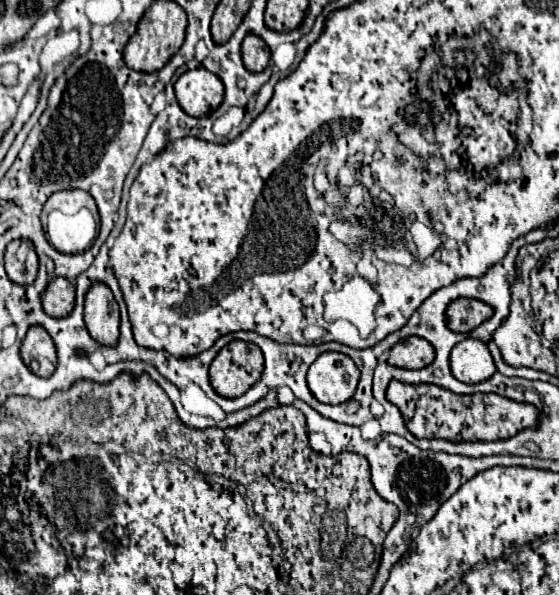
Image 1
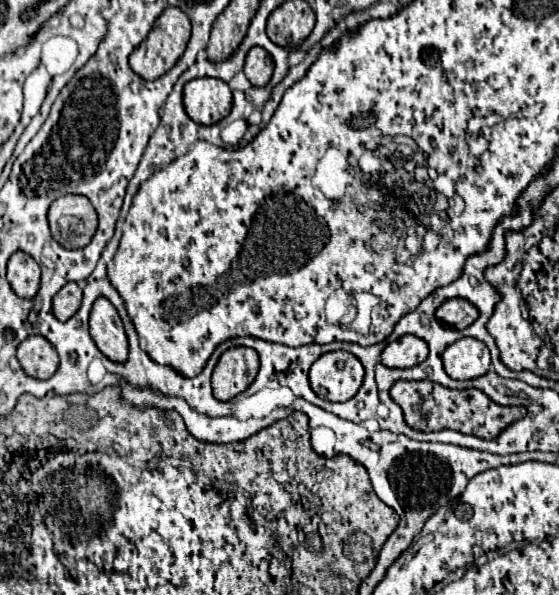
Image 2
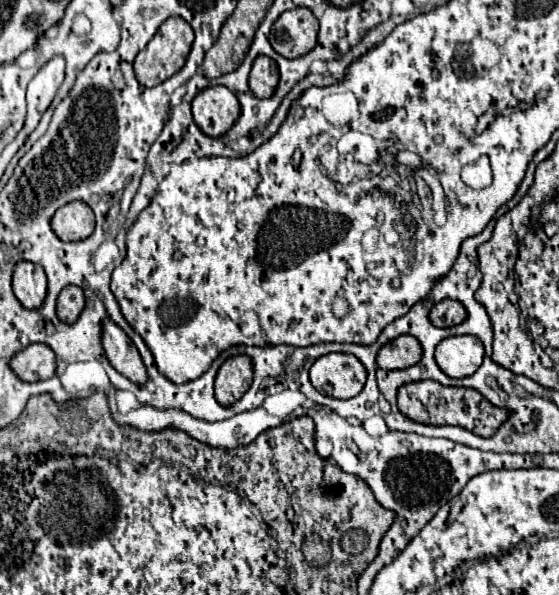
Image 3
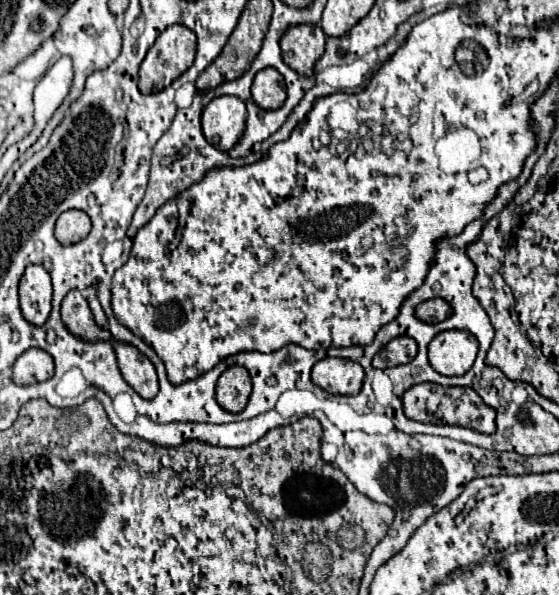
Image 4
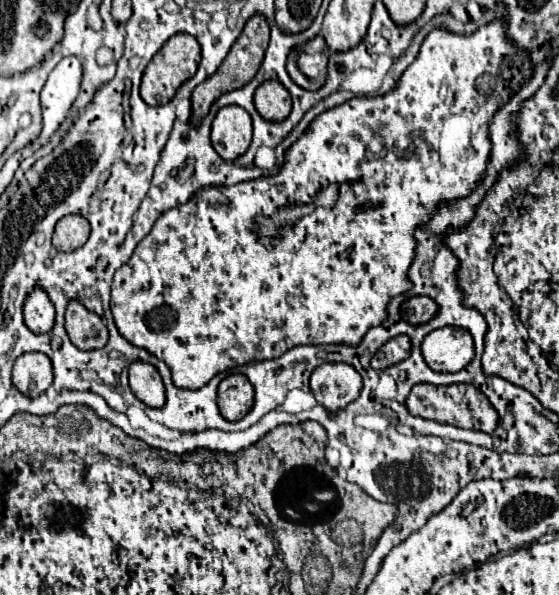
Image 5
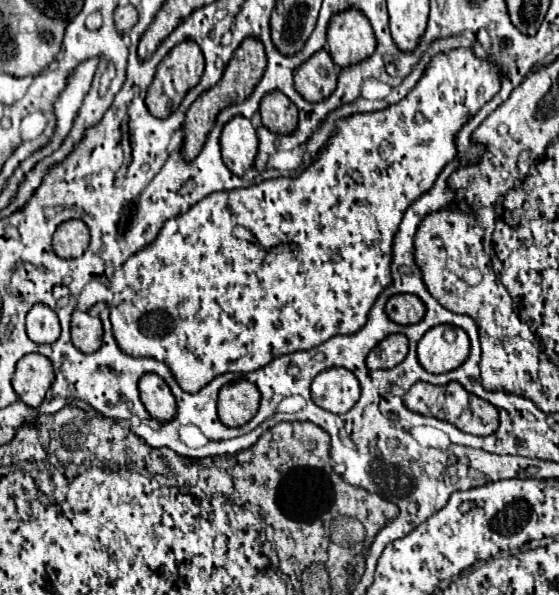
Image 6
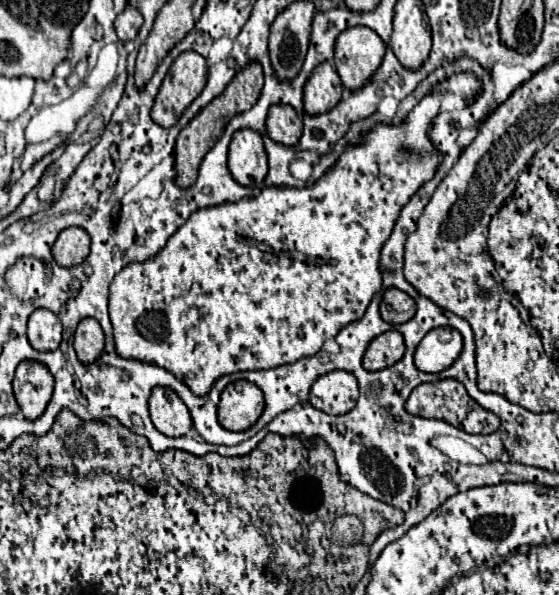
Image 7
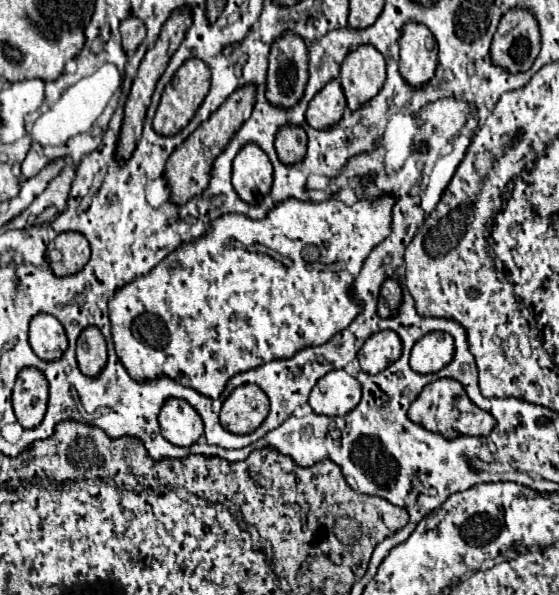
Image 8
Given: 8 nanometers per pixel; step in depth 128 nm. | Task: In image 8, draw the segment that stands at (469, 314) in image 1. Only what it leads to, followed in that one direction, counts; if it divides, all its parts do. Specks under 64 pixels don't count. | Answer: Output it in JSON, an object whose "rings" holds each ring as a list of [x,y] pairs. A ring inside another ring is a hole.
{"rings":[[[388,278],[382,288],[380,288],[380,296],[378,296],[378,316],[380,318],[388,318],[396,314],[396,308],[400,306],[402,300],[402,290],[398,280]]]}

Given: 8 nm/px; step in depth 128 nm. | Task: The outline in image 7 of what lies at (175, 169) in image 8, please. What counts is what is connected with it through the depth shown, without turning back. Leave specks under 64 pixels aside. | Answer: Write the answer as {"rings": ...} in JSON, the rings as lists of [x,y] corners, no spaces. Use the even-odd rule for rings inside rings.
{"rings":[[[248,64],[248,68],[240,74],[236,74],[232,84],[228,84],[228,88],[216,100],[212,100],[212,104],[208,104],[208,108],[200,110],[198,116],[194,120],[190,120],[190,124],[176,138],[176,148],[174,148],[174,168],[176,168],[174,182],[176,182],[176,186],[190,188],[190,186],[196,184],[198,170],[200,170],[200,164],[202,164],[206,152],[218,142],[218,138],[226,130],[226,124],[234,116],[238,116],[240,112],[250,110],[256,104],[256,100],[262,92],[262,84],[264,84],[264,78],[262,78],[260,64]]]}

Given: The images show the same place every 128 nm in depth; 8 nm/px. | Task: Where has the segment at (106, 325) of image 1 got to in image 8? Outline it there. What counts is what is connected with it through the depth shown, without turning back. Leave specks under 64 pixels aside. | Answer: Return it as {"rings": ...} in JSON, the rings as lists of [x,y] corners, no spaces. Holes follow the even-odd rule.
{"rings":[[[168,400],[160,410],[158,422],[162,436],[176,446],[192,446],[204,436],[204,422],[186,400]]]}

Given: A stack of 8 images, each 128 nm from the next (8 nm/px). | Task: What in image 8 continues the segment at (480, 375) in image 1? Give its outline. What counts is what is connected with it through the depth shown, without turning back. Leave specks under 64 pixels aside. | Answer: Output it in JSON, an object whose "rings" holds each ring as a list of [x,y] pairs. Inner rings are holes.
{"rings":[[[430,332],[420,338],[410,354],[410,368],[418,374],[442,370],[454,356],[454,340],[444,332]]]}

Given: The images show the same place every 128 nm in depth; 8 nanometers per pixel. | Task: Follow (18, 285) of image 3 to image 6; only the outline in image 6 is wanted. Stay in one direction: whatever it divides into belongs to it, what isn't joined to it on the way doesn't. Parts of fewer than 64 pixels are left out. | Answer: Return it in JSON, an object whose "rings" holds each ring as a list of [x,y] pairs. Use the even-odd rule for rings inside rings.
{"rings":[[[34,304],[26,316],[28,338],[36,344],[54,344],[60,338],[58,316],[44,304]]]}

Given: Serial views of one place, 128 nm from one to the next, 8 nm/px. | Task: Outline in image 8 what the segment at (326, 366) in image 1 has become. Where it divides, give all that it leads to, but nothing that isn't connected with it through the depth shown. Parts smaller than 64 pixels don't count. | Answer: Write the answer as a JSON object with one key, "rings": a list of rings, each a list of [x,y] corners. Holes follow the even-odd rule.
{"rings":[[[332,370],[318,380],[310,394],[310,406],[316,414],[346,416],[352,412],[362,396],[360,382],[346,370]]]}

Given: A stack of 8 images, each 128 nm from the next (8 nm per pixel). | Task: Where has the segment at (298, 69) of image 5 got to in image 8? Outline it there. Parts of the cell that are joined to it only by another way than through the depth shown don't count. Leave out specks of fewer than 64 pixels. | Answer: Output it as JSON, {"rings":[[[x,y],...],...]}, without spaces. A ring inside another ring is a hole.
{"rings":[[[332,80],[312,98],[312,104],[306,112],[306,120],[316,130],[328,130],[342,120],[344,110],[346,98],[342,86],[336,80]]]}

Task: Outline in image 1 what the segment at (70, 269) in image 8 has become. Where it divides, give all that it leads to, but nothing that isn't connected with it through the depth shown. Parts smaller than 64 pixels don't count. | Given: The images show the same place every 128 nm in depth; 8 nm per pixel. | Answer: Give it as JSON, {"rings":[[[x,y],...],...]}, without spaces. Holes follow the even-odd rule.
{"rings":[[[62,190],[62,192],[54,192],[46,204],[44,204],[44,210],[42,210],[42,224],[46,226],[46,218],[52,210],[60,210],[64,214],[74,214],[78,212],[80,208],[88,208],[94,216],[94,220],[98,222],[100,216],[98,216],[98,210],[96,210],[96,202],[94,198],[84,192],[84,190]]]}

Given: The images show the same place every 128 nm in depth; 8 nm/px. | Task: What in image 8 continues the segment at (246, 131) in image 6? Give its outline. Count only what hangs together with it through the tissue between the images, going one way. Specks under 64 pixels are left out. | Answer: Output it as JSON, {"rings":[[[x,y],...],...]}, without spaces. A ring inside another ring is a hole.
{"rings":[[[246,144],[232,166],[232,184],[236,194],[246,204],[260,204],[272,188],[272,164],[268,156],[256,144]]]}

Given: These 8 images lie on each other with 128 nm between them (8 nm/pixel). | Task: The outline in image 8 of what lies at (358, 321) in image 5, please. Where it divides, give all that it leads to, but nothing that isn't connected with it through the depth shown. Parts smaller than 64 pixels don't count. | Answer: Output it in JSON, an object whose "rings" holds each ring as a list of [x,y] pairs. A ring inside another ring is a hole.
{"rings":[[[382,196],[376,202],[362,200],[362,202],[356,202],[354,206],[346,206],[338,198],[326,200],[326,202],[320,202],[320,204],[316,204],[316,202],[300,202],[296,198],[288,198],[288,200],[280,202],[264,220],[250,220],[250,218],[238,216],[238,214],[228,214],[228,216],[222,216],[222,218],[214,220],[210,224],[212,230],[206,236],[202,236],[194,244],[182,244],[178,250],[174,250],[170,256],[166,256],[148,276],[142,276],[142,278],[134,280],[132,284],[126,284],[108,302],[108,306],[110,306],[111,332],[112,338],[114,338],[114,346],[116,346],[116,354],[122,360],[126,372],[138,382],[168,376],[168,378],[172,378],[172,380],[176,380],[176,382],[180,382],[184,386],[194,388],[196,392],[200,392],[200,394],[204,394],[208,398],[218,398],[232,376],[236,376],[240,372],[246,372],[246,370],[252,370],[252,368],[258,368],[258,366],[262,366],[266,362],[272,362],[272,360],[290,358],[300,348],[324,344],[336,332],[346,328],[358,316],[358,312],[362,310],[360,304],[350,300],[348,286],[358,276],[360,268],[362,268],[364,260],[368,258],[368,254],[372,252],[372,248],[378,246],[390,234],[392,206],[394,206],[394,198],[390,198],[390,196]]]}

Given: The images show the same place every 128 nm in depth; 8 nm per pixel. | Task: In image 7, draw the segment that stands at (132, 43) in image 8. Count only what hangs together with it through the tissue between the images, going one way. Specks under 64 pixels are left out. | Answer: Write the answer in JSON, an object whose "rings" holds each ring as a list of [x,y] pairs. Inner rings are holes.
{"rings":[[[126,6],[126,10],[116,18],[114,26],[116,26],[116,34],[118,34],[118,38],[122,42],[134,40],[138,30],[140,30],[140,26],[142,26],[142,16],[140,16],[140,12],[136,8]]]}

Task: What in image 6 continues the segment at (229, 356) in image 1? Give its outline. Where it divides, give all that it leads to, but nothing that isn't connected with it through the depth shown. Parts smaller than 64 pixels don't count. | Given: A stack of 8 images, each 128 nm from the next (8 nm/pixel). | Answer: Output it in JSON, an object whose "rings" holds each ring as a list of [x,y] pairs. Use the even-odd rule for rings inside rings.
{"rings":[[[240,378],[238,382],[222,386],[218,394],[218,418],[224,426],[244,426],[254,418],[260,406],[260,392],[258,388]]]}

